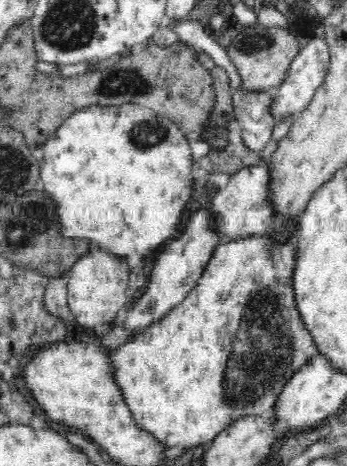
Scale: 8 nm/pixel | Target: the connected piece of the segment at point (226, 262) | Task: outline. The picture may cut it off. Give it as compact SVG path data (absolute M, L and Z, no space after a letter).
M291 217L288 219L288 234L284 240L267 233L235 236L231 241L219 244L202 279L199 279L197 286L190 290L187 297L172 307L172 310L168 311L161 319L155 320L142 330L129 334L126 337L126 342L111 355L113 356L113 364L115 364L115 369L113 369L115 370L115 378L123 390L127 406L134 413L135 420L138 421L139 426L153 432L153 436L163 440L167 446L189 448L203 445L214 440L219 432L233 423L237 417L272 412L275 403L279 401L283 387L287 385L287 381L291 379L299 367L303 367L303 364L308 362L308 359L319 354L319 346L315 342L315 336L311 334L311 330L303 322L297 300L295 300L295 288L293 288L295 261L297 261L297 251L299 251L299 232L297 231L299 231L299 217Z

